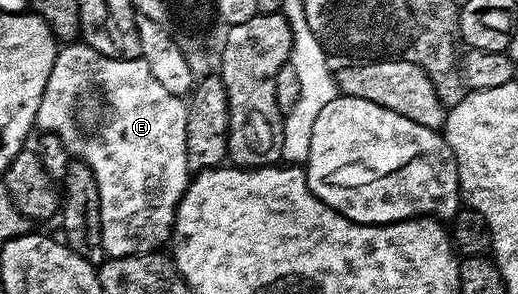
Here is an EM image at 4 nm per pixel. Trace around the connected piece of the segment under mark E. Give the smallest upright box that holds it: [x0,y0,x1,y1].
[36,43,188,257]

